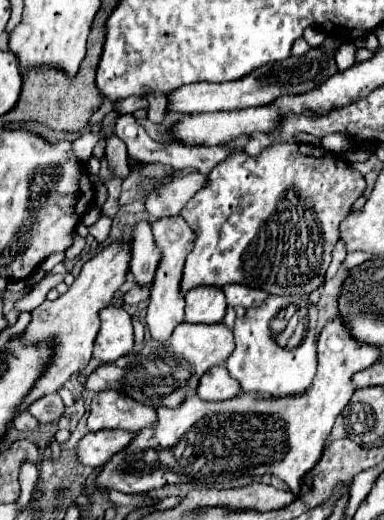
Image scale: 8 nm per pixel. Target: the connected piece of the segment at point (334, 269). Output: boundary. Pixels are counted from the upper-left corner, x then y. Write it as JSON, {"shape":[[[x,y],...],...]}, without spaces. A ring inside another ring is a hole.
{"shape":[[[339,240],[332,252],[333,258],[330,266],[326,271],[325,280],[332,278],[338,272],[338,269],[341,267],[341,264],[346,255],[347,252],[344,246],[344,242],[342,242],[342,240]]]}

